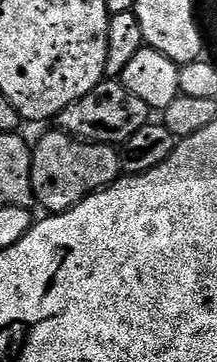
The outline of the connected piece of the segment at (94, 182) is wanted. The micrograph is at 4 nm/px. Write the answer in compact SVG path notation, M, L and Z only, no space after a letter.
M54 131L34 142L31 154L31 191L48 214L63 213L93 193L106 189L121 176L119 154L110 145L93 145L70 133Z

